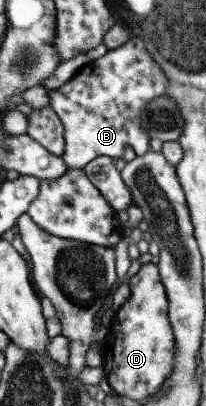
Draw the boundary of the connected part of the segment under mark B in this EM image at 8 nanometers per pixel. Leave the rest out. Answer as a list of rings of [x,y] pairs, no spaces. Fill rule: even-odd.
[[[131,37],[93,62],[87,62],[67,84],[48,92],[49,105],[63,125],[64,152],[60,157],[66,169],[83,169],[97,157],[113,160],[131,148],[135,157],[149,150],[149,138],[139,128],[139,111],[145,104],[164,95],[163,72],[144,50],[143,40]]]

